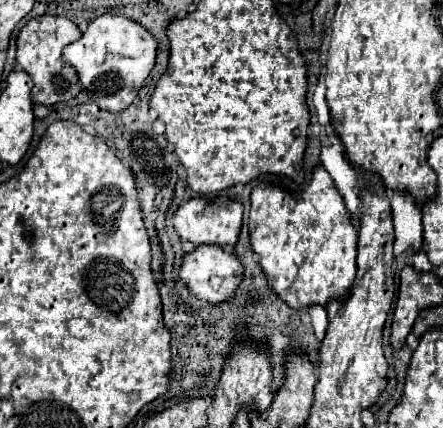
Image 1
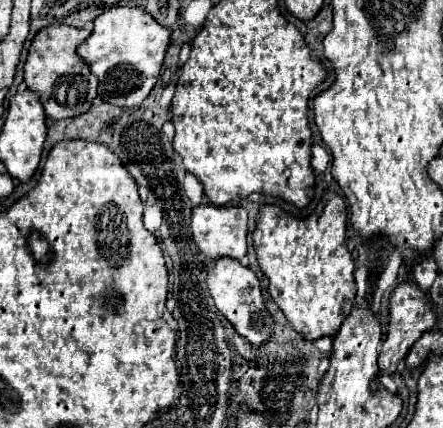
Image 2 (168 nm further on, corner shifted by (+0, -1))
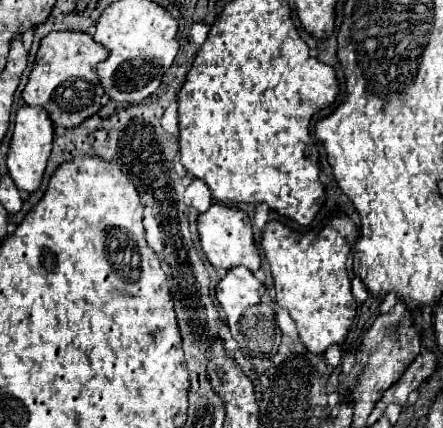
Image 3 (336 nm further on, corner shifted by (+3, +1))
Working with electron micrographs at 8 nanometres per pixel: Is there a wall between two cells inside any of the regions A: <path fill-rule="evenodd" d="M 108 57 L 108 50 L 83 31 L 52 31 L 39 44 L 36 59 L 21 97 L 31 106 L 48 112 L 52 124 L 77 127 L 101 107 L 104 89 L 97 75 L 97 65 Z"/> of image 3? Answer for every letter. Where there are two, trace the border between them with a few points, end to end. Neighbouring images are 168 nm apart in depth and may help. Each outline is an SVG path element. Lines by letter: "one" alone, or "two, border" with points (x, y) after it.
A: one

